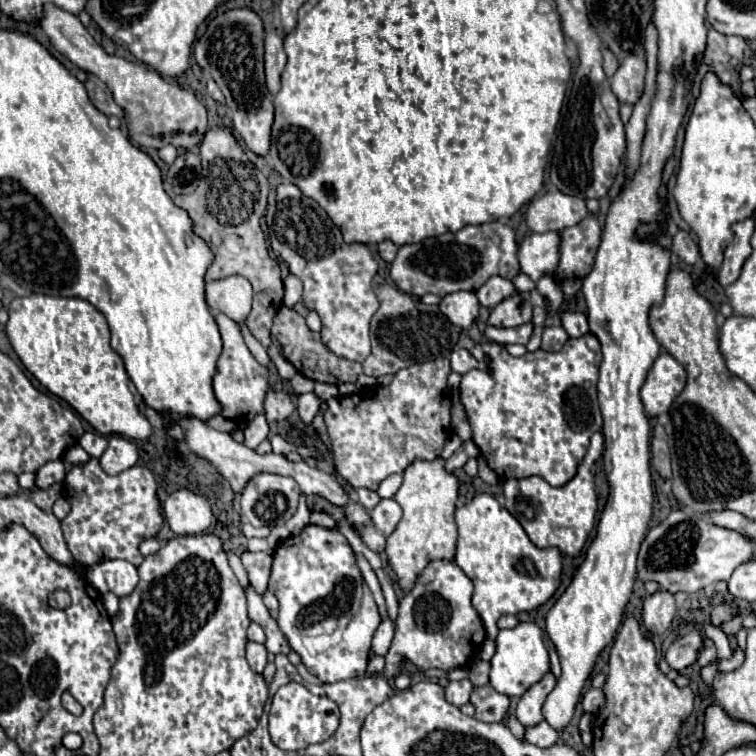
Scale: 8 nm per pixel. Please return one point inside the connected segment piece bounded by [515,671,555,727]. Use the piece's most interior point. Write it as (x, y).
(528, 711)

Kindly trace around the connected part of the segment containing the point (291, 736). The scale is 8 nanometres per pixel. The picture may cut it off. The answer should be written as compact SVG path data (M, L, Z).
M287 683L279 687L273 697L269 713L271 741L285 751L299 751L311 743L329 739L339 725L339 707L329 697L315 697L299 683Z

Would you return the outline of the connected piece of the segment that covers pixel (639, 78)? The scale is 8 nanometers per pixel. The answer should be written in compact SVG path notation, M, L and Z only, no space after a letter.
M629 55L611 77L611 89L621 103L637 103L645 85L645 59Z

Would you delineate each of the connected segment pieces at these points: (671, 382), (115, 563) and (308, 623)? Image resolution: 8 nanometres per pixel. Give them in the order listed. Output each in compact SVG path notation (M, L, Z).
M661 353L653 363L643 387L641 387L641 401L645 405L645 413L649 417L657 417L665 413L673 399L685 387L685 369L669 355Z
M111 559L97 563L87 569L87 581L99 591L99 593L115 593L117 597L127 597L137 587L139 575L137 567L123 559Z
M307 525L299 535L279 543L273 557L269 591L279 601L279 629L291 649L303 657L311 675L323 679L323 683L365 675L379 613L343 533Z

